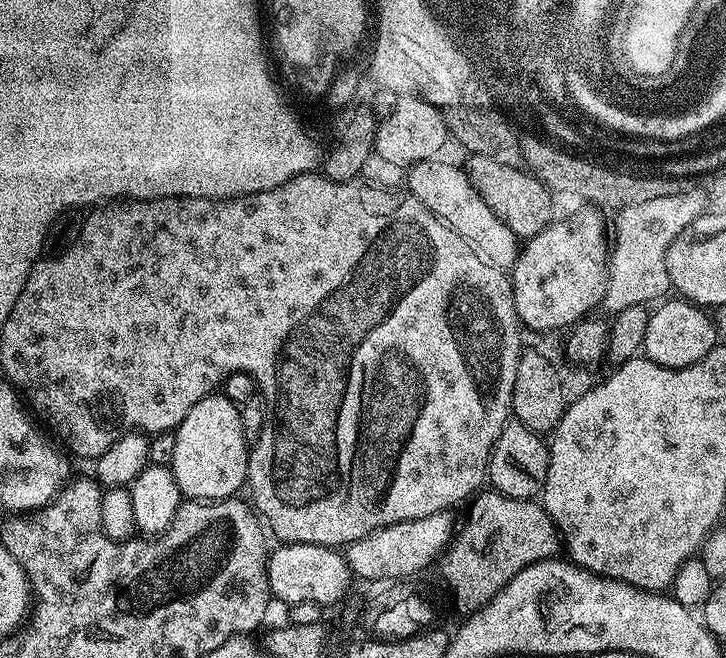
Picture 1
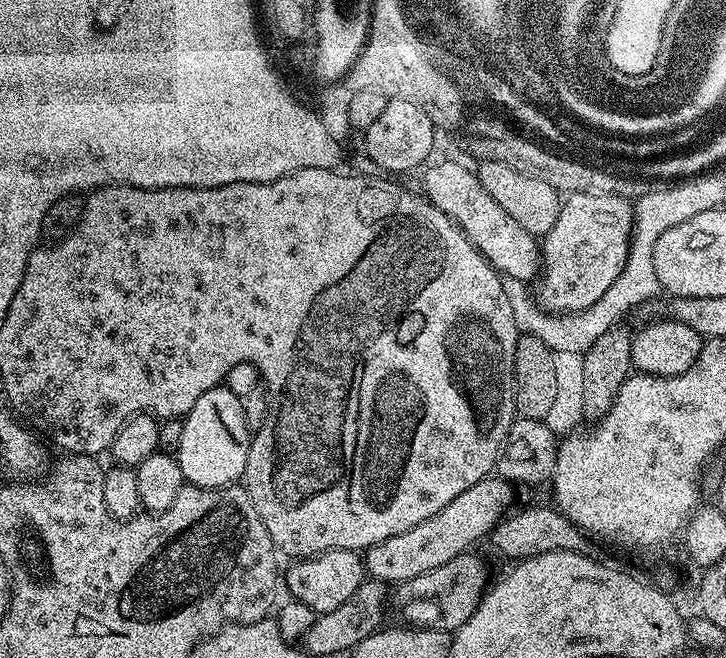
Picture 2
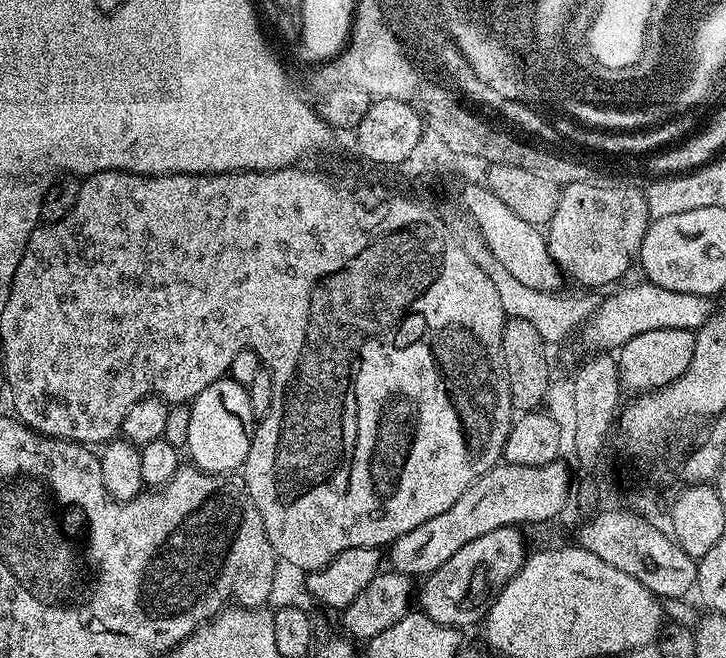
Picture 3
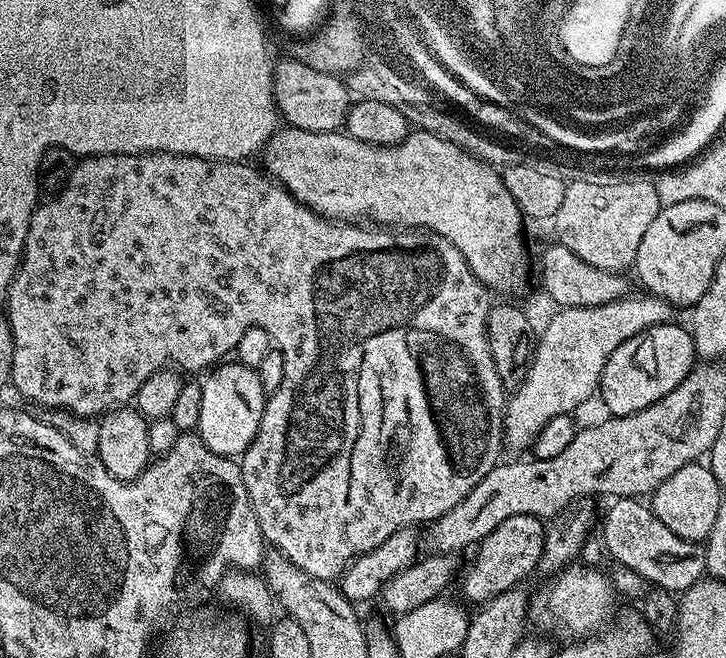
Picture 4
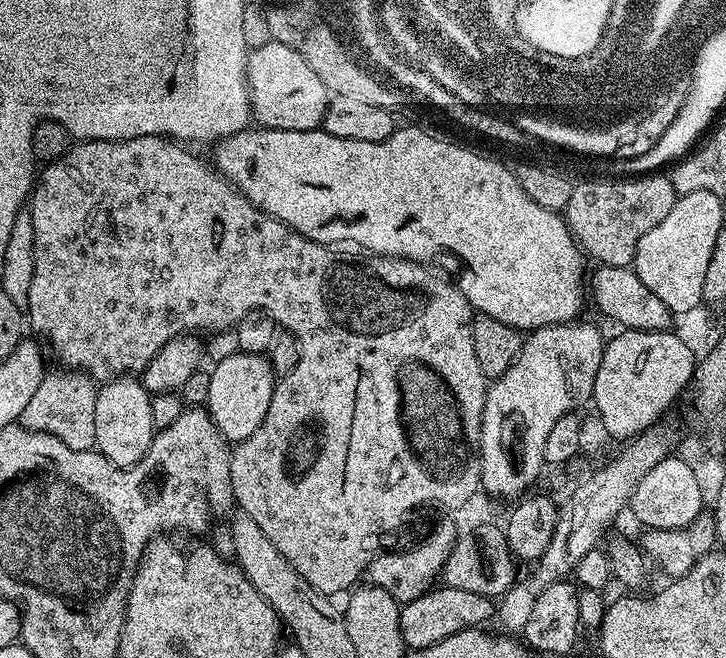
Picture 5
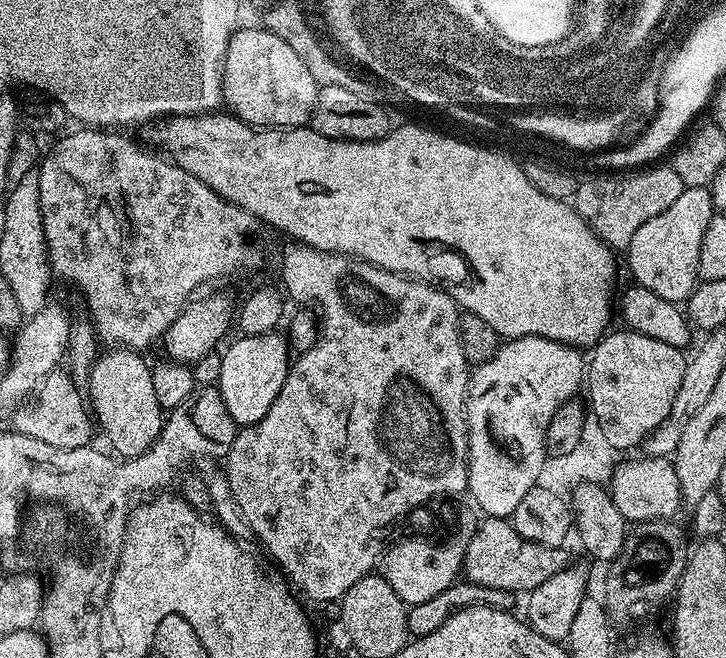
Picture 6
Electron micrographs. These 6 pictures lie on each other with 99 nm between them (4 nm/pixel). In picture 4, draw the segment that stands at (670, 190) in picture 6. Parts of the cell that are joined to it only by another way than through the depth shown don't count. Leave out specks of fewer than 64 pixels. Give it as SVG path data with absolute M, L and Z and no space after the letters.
M594 179L567 181L562 206L554 217L555 239L578 254L582 262L590 262L598 270L623 273L635 265L638 245L661 210L658 190L651 179Z

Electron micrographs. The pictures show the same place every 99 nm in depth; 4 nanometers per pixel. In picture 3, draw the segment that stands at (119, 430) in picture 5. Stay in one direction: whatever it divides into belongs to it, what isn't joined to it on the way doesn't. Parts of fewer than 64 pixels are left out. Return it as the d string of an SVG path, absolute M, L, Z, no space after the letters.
M154 395L134 402L134 406L130 406L126 418L120 423L120 432L129 441L113 438L103 445L102 451L99 453L100 481L115 500L133 500L135 496L139 496L141 492L145 491L146 485L142 478L142 458L140 457L140 448L137 446L149 444L163 437L168 410L169 405Z

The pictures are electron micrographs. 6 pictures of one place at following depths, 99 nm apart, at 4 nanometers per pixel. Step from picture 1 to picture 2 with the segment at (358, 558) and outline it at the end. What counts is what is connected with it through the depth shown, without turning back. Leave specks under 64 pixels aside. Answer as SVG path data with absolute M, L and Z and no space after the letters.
M489 478L470 486L470 490L462 490L462 494L458 494L450 506L438 510L434 518L426 518L426 522L418 522L418 526L410 526L410 530L402 530L402 534L394 534L394 538L386 538L386 542L378 542L367 549L364 556L367 575L385 585L396 586L403 580L438 570L438 566L446 566L446 562L469 551L475 540L483 536L485 539L504 519L513 507L512 488L507 480Z

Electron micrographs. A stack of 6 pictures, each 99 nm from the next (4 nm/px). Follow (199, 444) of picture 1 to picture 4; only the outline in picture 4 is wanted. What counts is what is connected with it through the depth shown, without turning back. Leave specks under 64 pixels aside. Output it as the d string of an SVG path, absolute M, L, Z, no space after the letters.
M239 362L231 363L224 364L221 368L213 367L203 377L205 380L202 380L200 384L202 414L198 418L198 434L202 438L202 442L206 442L206 446L214 454L239 458L243 456L250 446L250 442L258 434L258 426L262 422L264 413L266 394L262 390L260 373L257 369Z

